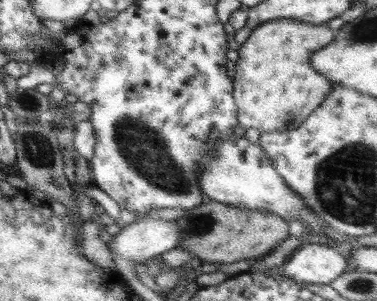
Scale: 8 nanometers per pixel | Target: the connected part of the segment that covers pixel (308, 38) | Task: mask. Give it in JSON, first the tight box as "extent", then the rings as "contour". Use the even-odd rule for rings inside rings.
{"extent":[232,18,338,133],"contour":[[[281,18],[258,25],[238,49],[239,58],[232,80],[234,86],[232,95],[238,111],[238,124],[245,130],[253,128],[258,129],[260,133],[271,133],[295,129],[313,114],[313,111],[325,101],[334,83],[313,69],[310,59],[312,53],[329,45],[337,33],[338,30],[331,30],[327,23],[313,25],[308,21],[297,19]]]}

